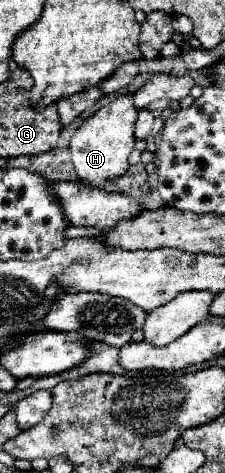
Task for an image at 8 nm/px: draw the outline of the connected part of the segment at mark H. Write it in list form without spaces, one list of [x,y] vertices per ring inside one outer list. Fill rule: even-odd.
[[[121,93],[119,97],[111,99],[109,105],[101,107],[97,113],[87,117],[77,127],[77,131],[71,137],[69,151],[71,151],[73,167],[79,175],[79,181],[83,181],[85,185],[101,187],[109,177],[117,177],[127,171],[127,167],[129,167],[127,159],[129,159],[131,151],[135,149],[133,125],[135,125],[137,113],[139,113],[139,109],[133,103],[133,95]]]

